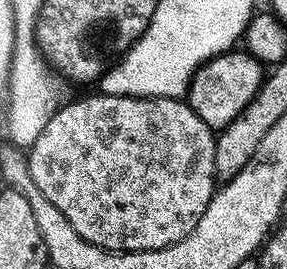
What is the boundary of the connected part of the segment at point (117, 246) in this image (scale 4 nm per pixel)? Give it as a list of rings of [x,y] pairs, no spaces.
[[[101,91],[95,93],[95,97],[82,97],[79,101],[72,102],[71,105],[63,104],[48,119],[44,131],[40,131],[33,138],[35,141],[34,146],[30,149],[30,153],[28,149],[28,164],[30,174],[32,175],[32,183],[36,183],[36,187],[40,187],[44,199],[48,199],[48,203],[52,203],[52,207],[56,207],[56,211],[60,211],[60,215],[64,215],[64,219],[68,219],[68,223],[72,223],[72,227],[76,227],[79,235],[84,235],[84,239],[88,239],[88,243],[96,243],[96,247],[104,247],[117,253],[135,253],[136,251],[152,251],[153,249],[163,249],[169,245],[175,245],[177,241],[182,241],[193,231],[200,219],[200,215],[204,215],[208,203],[214,198],[216,192],[216,178],[214,176],[214,159],[216,157],[216,147],[214,146],[215,130],[210,129],[208,123],[204,123],[204,119],[200,119],[200,115],[196,115],[196,111],[192,111],[185,100],[177,97],[117,97],[111,93],[103,93]]]

